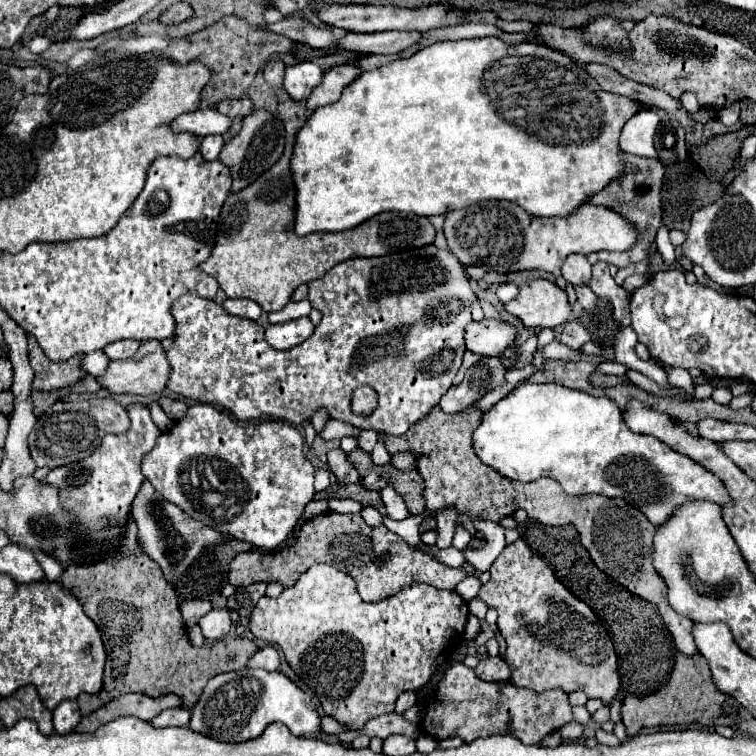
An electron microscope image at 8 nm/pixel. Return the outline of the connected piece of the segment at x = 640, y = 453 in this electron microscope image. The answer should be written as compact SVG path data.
M519 383L507 397L487 409L479 427L473 431L473 451L485 465L511 481L527 483L539 477L551 477L559 481L569 495L595 493L605 497L621 497L633 507L641 509L641 513L645 513L653 525L665 523L675 507L695 499L707 499L719 505L729 503L729 495L717 475L709 473L693 459L669 449L655 437L631 433L631 429L621 421L621 409L615 401L607 397L593 397L585 391L555 383Z

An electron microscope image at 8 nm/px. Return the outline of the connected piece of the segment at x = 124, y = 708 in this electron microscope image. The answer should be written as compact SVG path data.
M137 693L121 695L121 697L113 699L111 703L103 705L101 709L97 709L95 713L83 717L79 721L79 725L75 727L75 731L77 733L91 733L91 731L99 729L101 725L105 725L117 717L123 717L123 715L133 715L141 721L151 721L161 711L165 711L169 707L177 707L179 703L181 703L179 697L173 697L173 695L165 695L159 699L153 699L147 695L137 695Z

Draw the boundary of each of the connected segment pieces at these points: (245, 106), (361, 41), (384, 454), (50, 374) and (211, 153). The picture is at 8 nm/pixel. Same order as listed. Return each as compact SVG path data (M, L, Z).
M243 97L243 99L223 99L223 101L219 101L217 111L223 113L223 115L227 115L233 121L233 129L225 135L225 139L229 141L231 137L235 137L239 133L243 117L253 111L253 103L247 97Z
M383 31L383 33L345 33L337 47L355 53L399 53L419 39L419 31Z
M383 433L379 434L378 442L371 453L371 458L377 465L385 465L391 460L391 456L385 449L385 445L383 443Z
M29 337L29 361L35 371L35 381L33 381L35 389L53 391L73 385L85 377L85 373L79 367L81 355L75 355L65 363L53 363L45 357L45 353L37 345L37 341L33 341L33 337Z
M209 135L209 137L205 137L203 141L201 141L201 155L203 155L203 159L207 159L207 161L215 161L217 157L219 157L219 153L221 153L221 149L223 149L223 137L221 135Z

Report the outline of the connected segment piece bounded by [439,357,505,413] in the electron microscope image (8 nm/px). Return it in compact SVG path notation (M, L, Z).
M485 357L473 367L467 369L465 379L459 385L453 385L445 397L441 397L439 405L445 413L459 413L467 409L473 401L481 399L491 389L503 385L505 381L505 365L499 357Z

